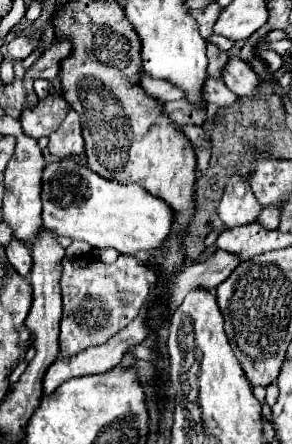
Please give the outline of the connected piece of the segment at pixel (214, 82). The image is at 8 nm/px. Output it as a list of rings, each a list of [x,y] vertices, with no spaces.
[[[208,79],[206,81],[206,101],[212,107],[232,107],[238,97],[218,79]]]

